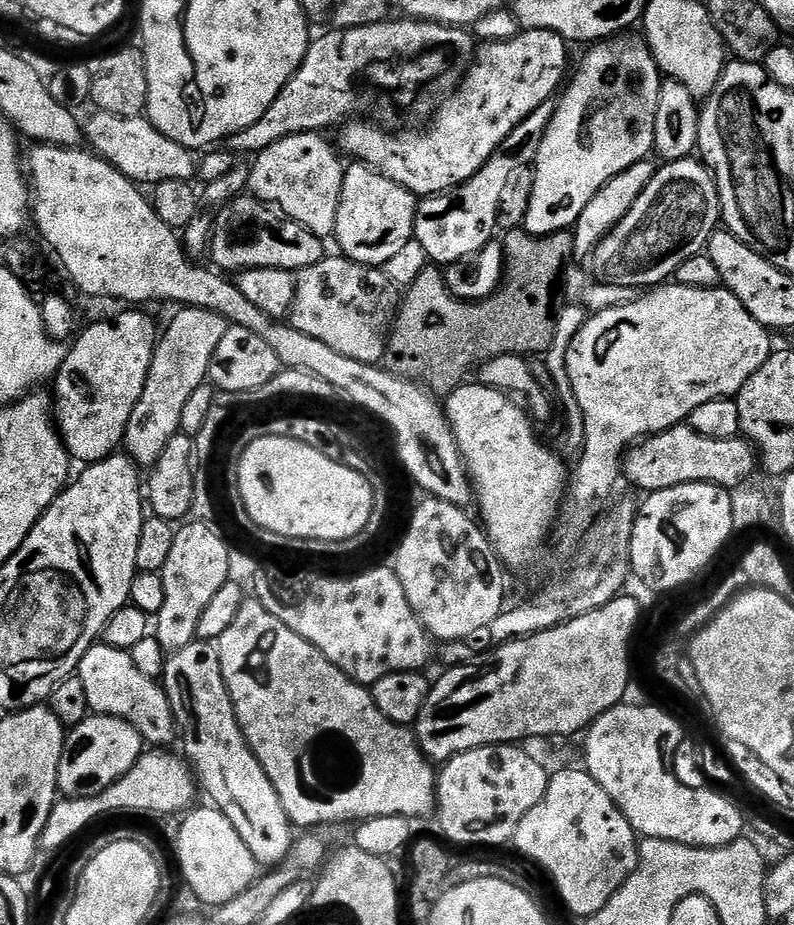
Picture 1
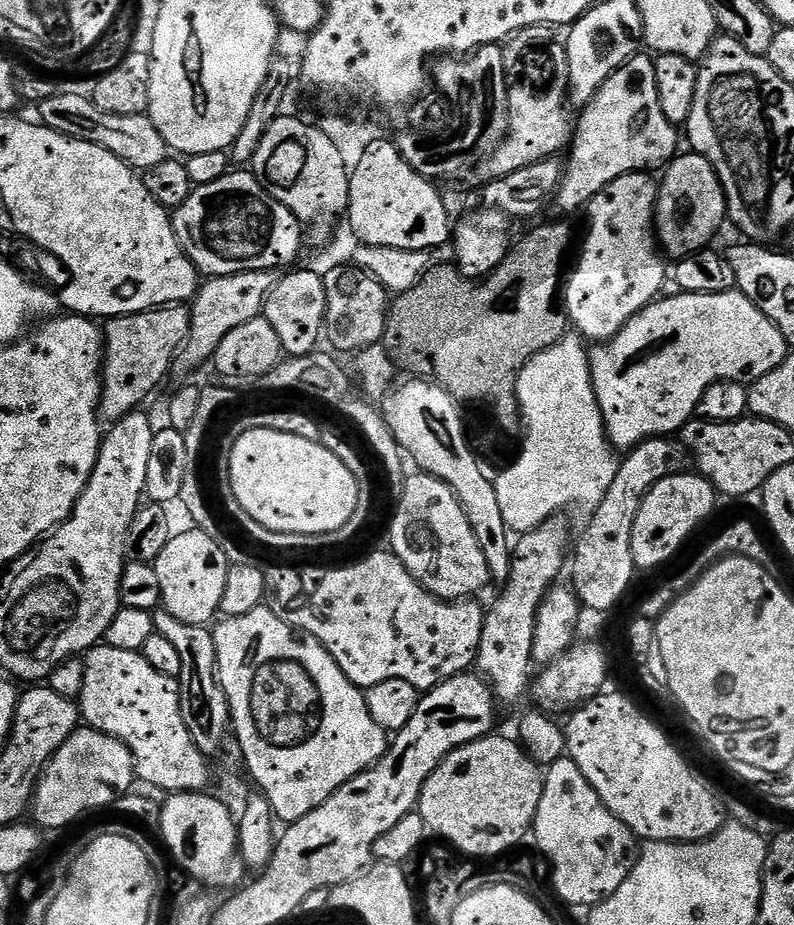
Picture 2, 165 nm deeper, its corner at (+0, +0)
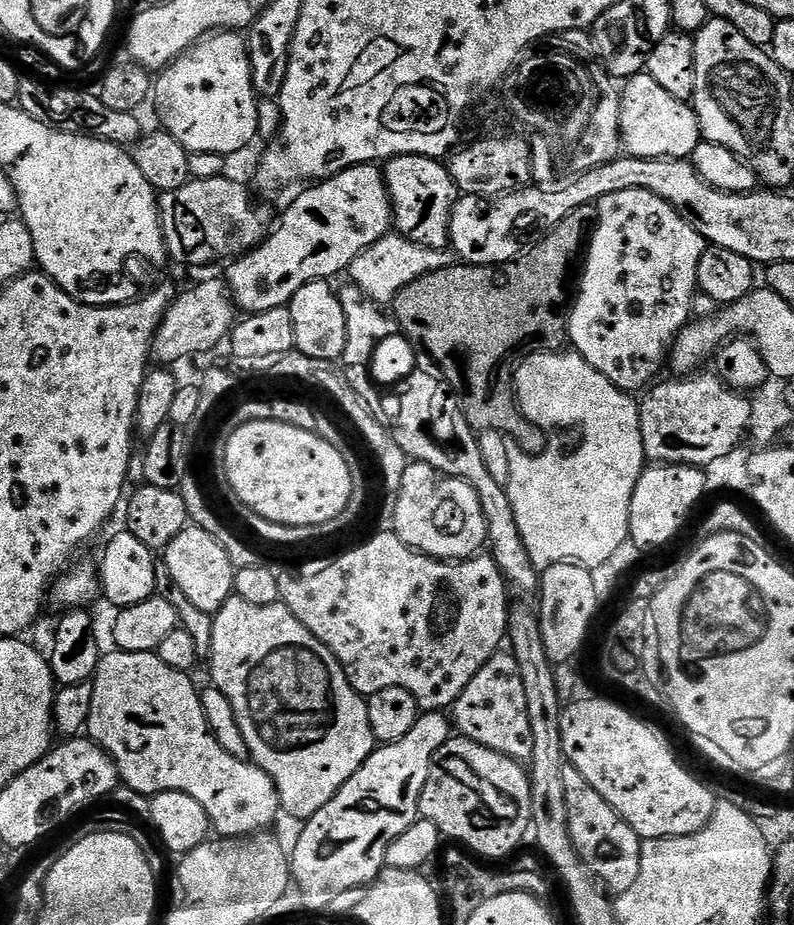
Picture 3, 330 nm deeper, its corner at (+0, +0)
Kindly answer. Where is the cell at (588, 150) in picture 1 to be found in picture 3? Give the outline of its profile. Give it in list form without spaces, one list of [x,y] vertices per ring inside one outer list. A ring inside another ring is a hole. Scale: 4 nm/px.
[[[647,74],[633,76],[625,83],[621,98],[620,143],[629,156],[682,160],[702,143],[700,123],[691,103],[676,100]]]

